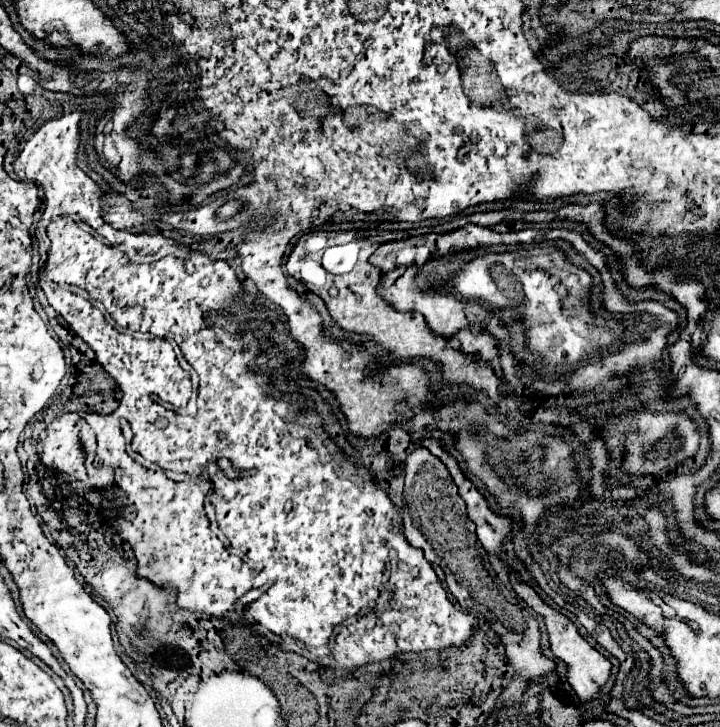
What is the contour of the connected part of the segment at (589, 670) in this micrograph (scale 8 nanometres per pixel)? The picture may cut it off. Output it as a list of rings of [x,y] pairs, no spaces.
[[[514,573],[510,575],[510,579],[512,579],[514,591],[518,593],[518,597],[520,597],[528,607],[532,607],[538,615],[544,617],[544,623],[546,623],[546,629],[548,629],[548,639],[550,639],[550,649],[552,649],[552,653],[554,653],[558,659],[562,659],[562,661],[566,663],[568,683],[570,683],[570,685],[574,687],[574,691],[578,693],[580,701],[588,701],[594,693],[598,693],[598,685],[604,685],[604,683],[608,681],[608,677],[610,677],[610,669],[612,669],[612,663],[610,663],[602,653],[598,653],[590,643],[586,643],[586,641],[580,637],[578,629],[574,627],[574,623],[572,623],[568,617],[564,617],[562,613],[558,613],[558,611],[554,611],[552,607],[548,607],[548,605],[538,597],[538,593],[536,593],[532,587],[526,587],[524,583],[520,583],[520,581],[516,579]]]

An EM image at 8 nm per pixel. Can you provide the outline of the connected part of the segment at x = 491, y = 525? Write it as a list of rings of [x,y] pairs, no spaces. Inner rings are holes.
[[[426,439],[424,447],[436,455],[450,471],[450,475],[454,477],[454,483],[458,485],[458,493],[460,497],[466,501],[468,507],[468,517],[470,521],[476,525],[476,535],[478,541],[482,543],[482,547],[490,553],[496,553],[496,547],[500,547],[500,539],[504,539],[504,535],[508,535],[508,527],[504,527],[504,523],[500,523],[500,519],[496,519],[496,515],[492,515],[490,507],[484,507],[484,497],[476,491],[476,487],[464,477],[464,473],[460,471],[456,459],[452,455],[448,455],[442,447],[440,441],[434,439]]]

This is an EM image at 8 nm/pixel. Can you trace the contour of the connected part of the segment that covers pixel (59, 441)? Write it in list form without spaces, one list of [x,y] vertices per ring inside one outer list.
[[[66,413],[59,420],[54,419],[46,433],[48,435],[40,441],[44,463],[55,465],[55,469],[68,475],[88,475],[80,449],[77,413]]]

